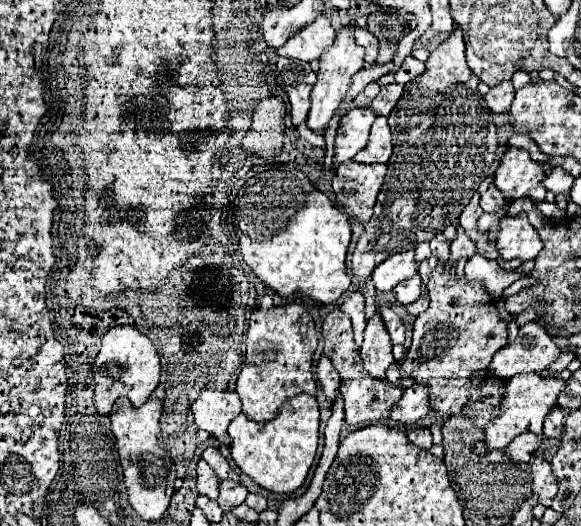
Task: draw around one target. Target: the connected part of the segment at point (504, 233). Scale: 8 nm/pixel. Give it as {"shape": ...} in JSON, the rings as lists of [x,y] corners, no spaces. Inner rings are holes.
{"shape":[[[518,214],[514,218],[504,216],[500,220],[500,232],[496,248],[504,260],[534,260],[542,250],[542,240],[538,232],[528,222],[526,214]]]}

